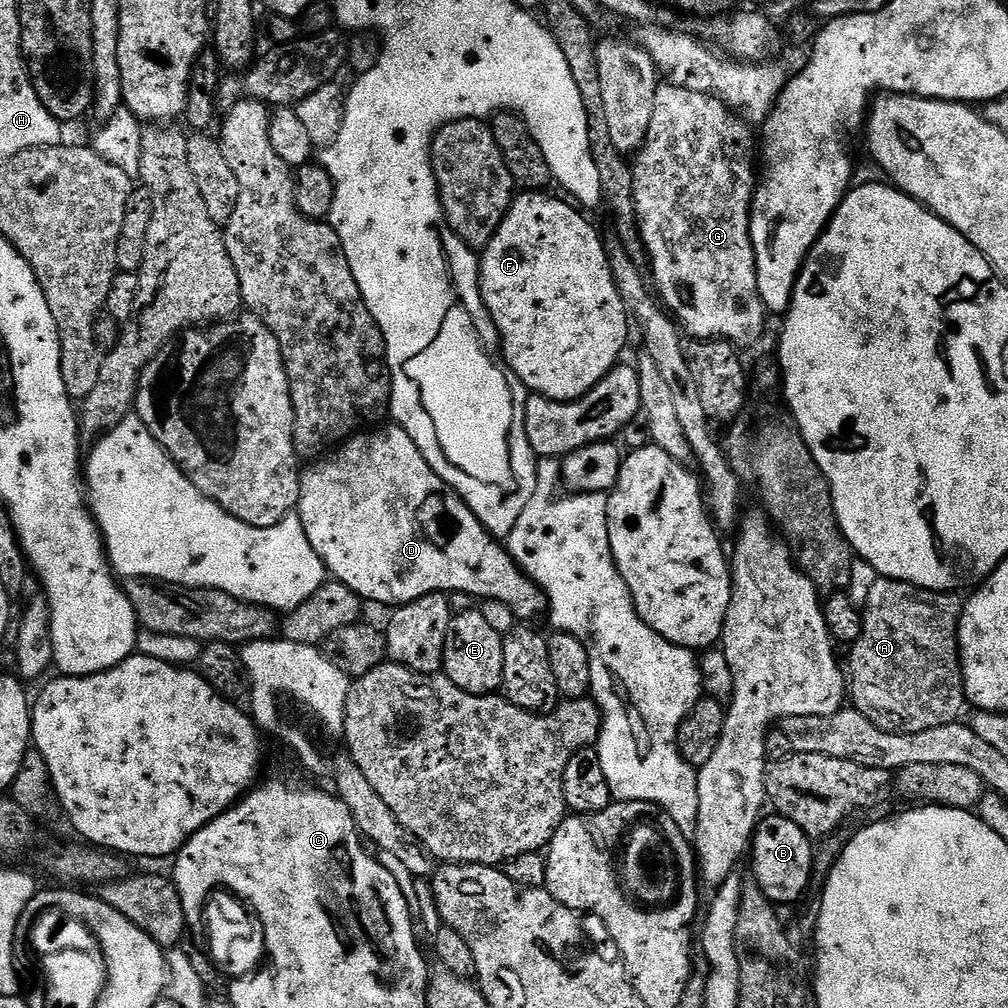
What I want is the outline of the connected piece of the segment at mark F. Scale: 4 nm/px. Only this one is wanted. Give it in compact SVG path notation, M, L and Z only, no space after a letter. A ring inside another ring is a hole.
M524 190L513 199L512 206L494 238L483 249L479 257L480 266L480 293L484 298L484 304L488 313L492 315L492 323L495 331L500 331L500 340L504 343L503 359L512 366L511 371L520 377L525 389L529 393L545 396L551 400L580 400L591 388L598 386L610 370L621 363L624 352L624 343L628 340L628 322L630 324L630 313L620 297L618 286L615 284L614 274L611 268L610 253L604 249L604 240L596 233L596 228L583 216L585 213L579 207L573 206L567 199L559 200L556 196L547 196L549 193L544 190Z

